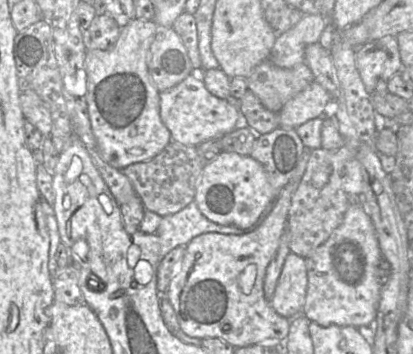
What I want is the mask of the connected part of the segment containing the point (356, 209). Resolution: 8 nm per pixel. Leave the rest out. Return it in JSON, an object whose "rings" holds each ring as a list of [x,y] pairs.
{"rings":[[[360,195],[352,198],[356,202],[349,206],[340,225],[305,259],[308,282],[302,313],[323,327],[368,328],[374,325],[377,315],[381,294],[377,277],[379,242],[373,222],[359,201]]]}

